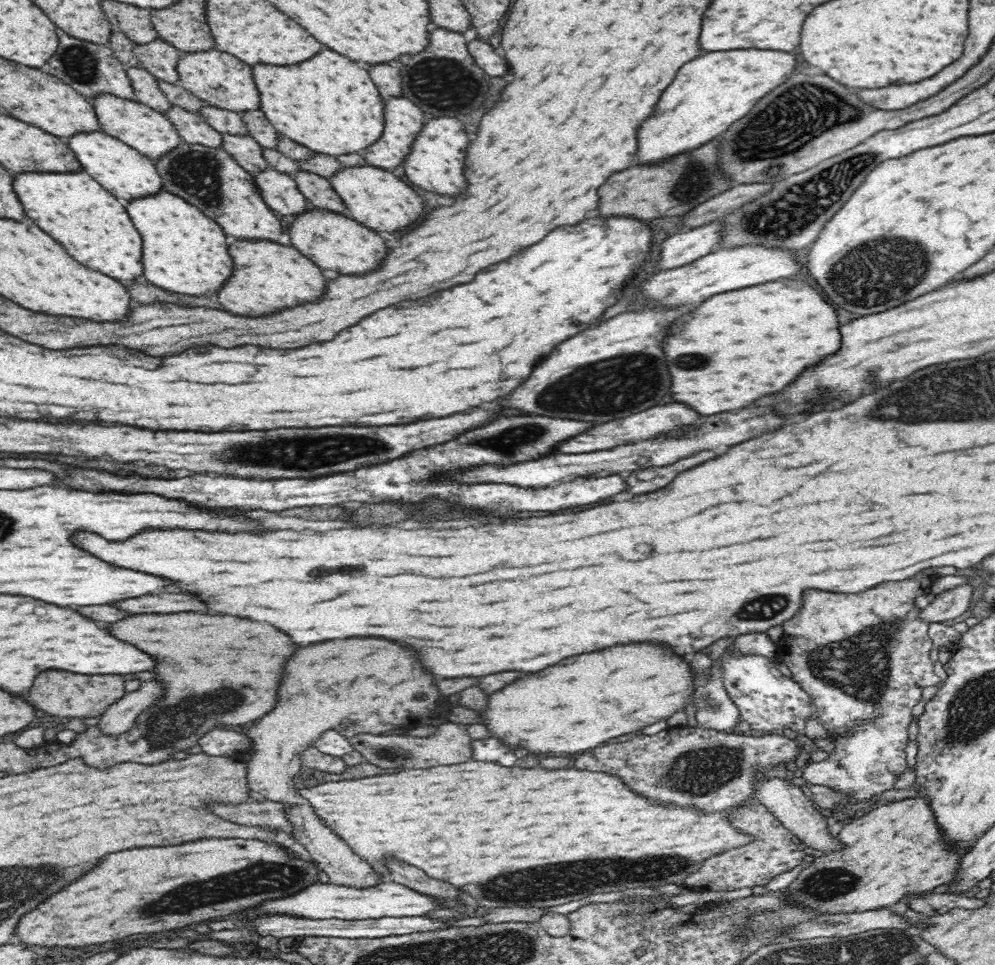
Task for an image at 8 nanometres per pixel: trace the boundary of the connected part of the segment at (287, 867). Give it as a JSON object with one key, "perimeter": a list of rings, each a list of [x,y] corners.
{"perimeter":[[[196,840],[186,842],[182,846],[148,846],[136,850],[124,850],[118,854],[106,856],[106,860],[84,874],[74,884],[68,884],[58,894],[50,896],[42,902],[34,912],[26,914],[16,934],[26,944],[38,946],[90,946],[90,944],[104,944],[118,938],[126,938],[132,934],[150,934],[150,932],[164,932],[182,928],[186,924],[194,924],[200,920],[226,916],[232,912],[240,912],[246,908],[260,906],[266,900],[286,898],[312,886],[318,882],[320,870],[316,864],[300,860],[298,856],[288,854],[278,844],[268,842],[254,842],[254,840]]]}

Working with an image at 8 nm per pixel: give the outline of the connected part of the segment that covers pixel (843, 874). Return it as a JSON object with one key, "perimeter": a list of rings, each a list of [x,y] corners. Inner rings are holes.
{"perimeter":[[[906,798],[875,807],[844,825],[836,832],[836,837],[845,847],[841,851],[817,854],[812,864],[804,867],[785,889],[785,898],[818,912],[829,912],[830,915],[876,910],[902,900],[905,895],[932,891],[937,886],[956,880],[960,861],[966,854],[964,850],[956,852],[948,846],[946,838],[942,838],[942,830],[938,830],[930,802],[924,798]]]}

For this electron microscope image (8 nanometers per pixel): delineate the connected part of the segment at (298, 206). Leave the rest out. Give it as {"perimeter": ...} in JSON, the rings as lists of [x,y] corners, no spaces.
{"perimeter":[[[269,167],[266,170],[258,170],[253,174],[253,179],[256,190],[275,212],[300,214],[310,207],[306,197],[296,187],[296,182],[286,173]]]}

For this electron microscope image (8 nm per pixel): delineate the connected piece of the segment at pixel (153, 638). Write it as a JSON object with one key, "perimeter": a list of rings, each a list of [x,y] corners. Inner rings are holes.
{"perimeter":[[[198,612],[138,614],[132,618],[124,618],[122,622],[114,622],[112,634],[118,640],[130,642],[146,654],[152,654],[158,660],[156,680],[166,686],[166,698],[162,698],[152,710],[146,710],[142,716],[138,716],[134,728],[122,734],[106,734],[98,725],[87,726],[86,730],[75,732],[72,742],[64,744],[64,760],[80,756],[88,766],[94,768],[108,768],[120,762],[164,762],[172,758],[170,754],[194,746],[196,740],[214,726],[238,726],[264,716],[276,706],[284,664],[296,650],[296,644],[290,640],[290,636],[274,630],[274,626],[270,626],[268,622],[254,622],[234,616],[210,616]]]}

